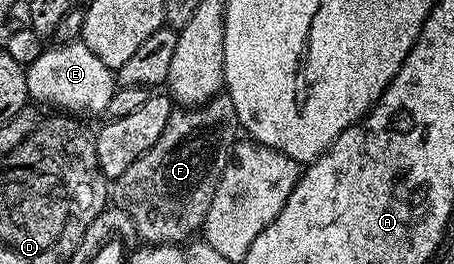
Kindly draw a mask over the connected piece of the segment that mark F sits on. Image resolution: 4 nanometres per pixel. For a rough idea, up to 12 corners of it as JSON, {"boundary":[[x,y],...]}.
{"boundary":[[225,92],[171,109],[113,197],[151,246],[201,231],[236,141]]}

